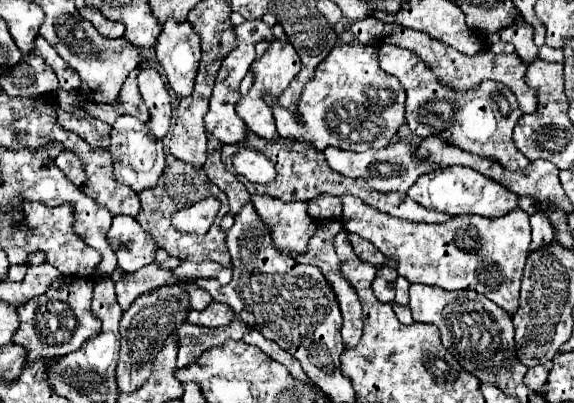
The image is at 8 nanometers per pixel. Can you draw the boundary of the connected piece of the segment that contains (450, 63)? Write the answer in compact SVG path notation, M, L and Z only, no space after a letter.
M386 24L384 30L382 30L382 40L386 44L394 44L394 46L412 50L434 72L434 76L438 78L438 82L442 86L448 86L452 90L472 90L472 88L478 88L484 80L494 80L494 82L508 86L514 92L514 96L520 104L520 110L524 114L532 114L536 110L536 94L524 82L526 66L520 62L520 58L516 58L516 54L494 54L490 50L484 50L484 54L466 56L466 54L460 54L456 48L452 48L448 44L432 40L424 32L404 28L404 26L398 26L398 24Z

